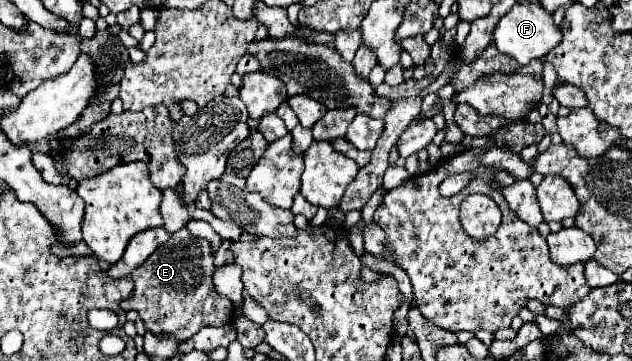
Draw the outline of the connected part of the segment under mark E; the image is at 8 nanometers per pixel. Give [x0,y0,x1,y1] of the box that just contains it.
[122,228,232,342]

